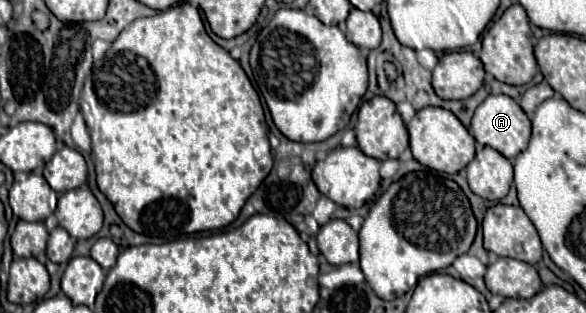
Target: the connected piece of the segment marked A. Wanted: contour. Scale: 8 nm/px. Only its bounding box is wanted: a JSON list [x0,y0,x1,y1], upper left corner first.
[470,95,530,159]

